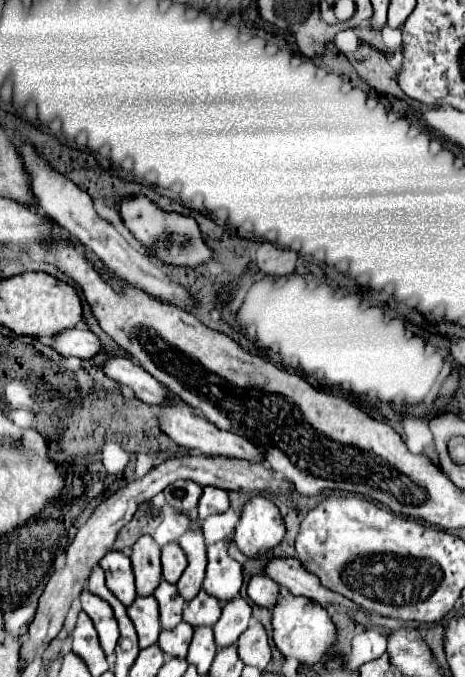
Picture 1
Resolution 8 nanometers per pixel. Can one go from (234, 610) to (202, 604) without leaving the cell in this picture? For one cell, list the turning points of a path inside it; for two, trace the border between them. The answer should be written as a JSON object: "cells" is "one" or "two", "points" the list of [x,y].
{"cells":"two","points":[[213,627],[214,624],[216,624],[216,622],[218,622],[218,620],[220,619],[223,603]]}

